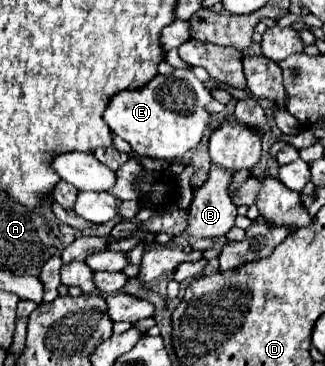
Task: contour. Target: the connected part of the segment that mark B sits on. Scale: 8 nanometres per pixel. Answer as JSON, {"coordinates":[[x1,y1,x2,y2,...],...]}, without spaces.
{"coordinates":[[210,163,208,181,194,193,190,203,190,223,186,233,192,237,222,237,234,227,236,205,228,197,232,173,224,173,218,165]]}

